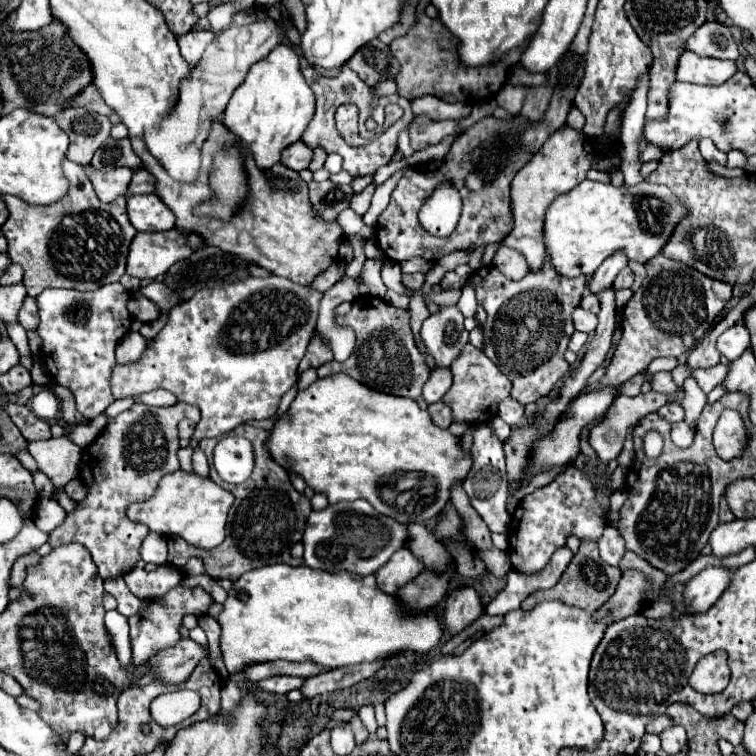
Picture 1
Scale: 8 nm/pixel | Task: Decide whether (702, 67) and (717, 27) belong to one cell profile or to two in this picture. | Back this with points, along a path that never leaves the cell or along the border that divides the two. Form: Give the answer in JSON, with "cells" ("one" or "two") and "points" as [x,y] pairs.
{"cells":"two","points":[[684,50],[694,52],[697,56],[703,58],[720,58],[723,60],[738,62]]}

